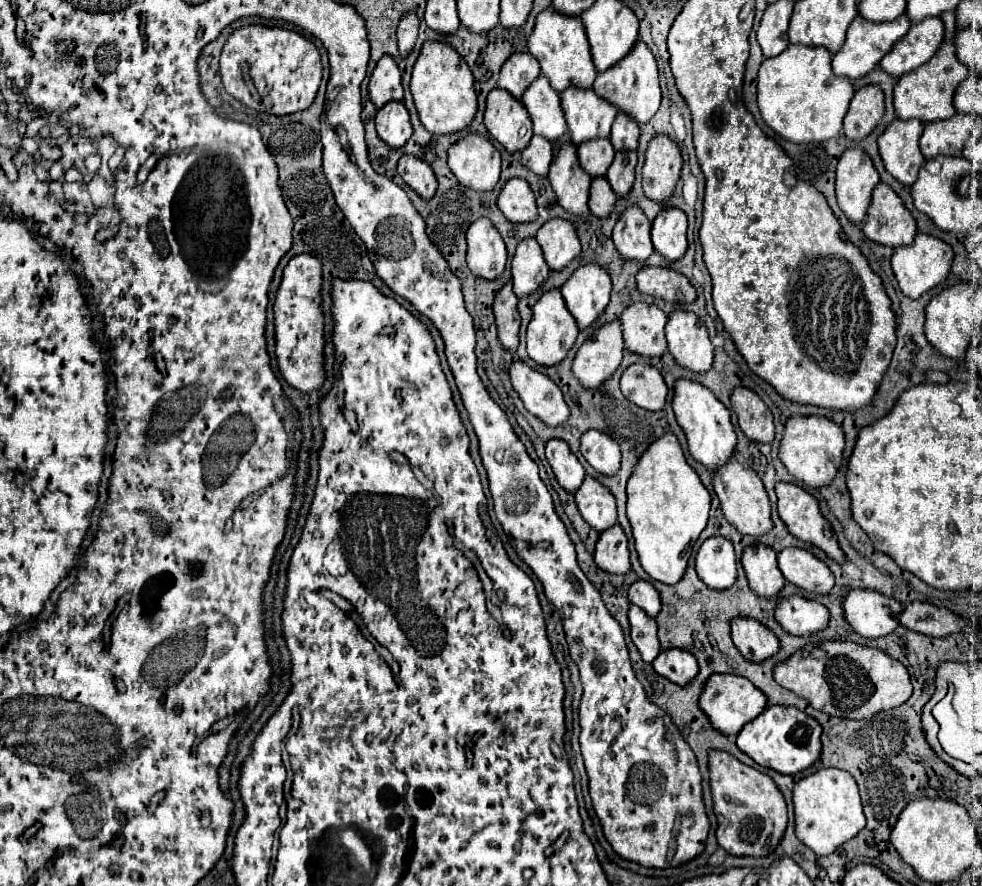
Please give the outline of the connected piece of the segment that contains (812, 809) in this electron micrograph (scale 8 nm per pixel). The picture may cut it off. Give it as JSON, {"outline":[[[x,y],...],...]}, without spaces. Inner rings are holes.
{"outline":[[[820,768],[810,776],[804,776],[792,790],[796,836],[818,856],[828,856],[844,842],[852,840],[866,824],[858,784],[852,774],[838,768]]]}

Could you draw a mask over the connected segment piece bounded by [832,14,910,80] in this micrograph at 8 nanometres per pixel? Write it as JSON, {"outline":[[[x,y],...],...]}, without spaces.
{"outline":[[[858,14],[846,32],[846,42],[842,50],[838,50],[838,54],[832,56],[834,74],[846,76],[850,80],[866,76],[892,50],[892,46],[908,32],[908,28],[910,28],[910,20],[906,18],[906,14],[898,16],[894,22],[864,22],[864,18]]]}

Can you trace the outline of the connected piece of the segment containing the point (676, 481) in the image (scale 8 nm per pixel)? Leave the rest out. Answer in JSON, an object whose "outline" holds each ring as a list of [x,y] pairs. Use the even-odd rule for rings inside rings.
{"outline":[[[666,432],[646,448],[646,454],[642,454],[638,466],[634,466],[634,474],[630,474],[626,492],[626,516],[632,524],[642,568],[652,580],[662,584],[678,582],[686,570],[692,542],[696,542],[700,532],[706,528],[710,494],[686,462],[680,442],[672,432]]]}

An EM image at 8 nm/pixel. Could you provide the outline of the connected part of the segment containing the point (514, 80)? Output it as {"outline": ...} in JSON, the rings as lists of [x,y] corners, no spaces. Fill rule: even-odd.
{"outline":[[[518,52],[518,54],[512,54],[504,62],[504,66],[500,70],[498,86],[508,90],[514,98],[520,98],[522,92],[530,86],[530,82],[538,74],[540,74],[538,60],[534,60],[534,56],[528,52]]]}

